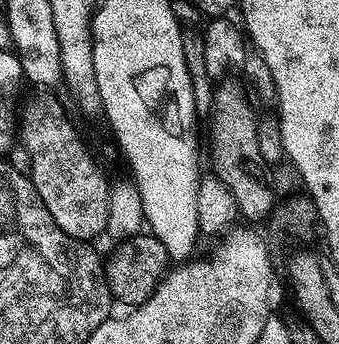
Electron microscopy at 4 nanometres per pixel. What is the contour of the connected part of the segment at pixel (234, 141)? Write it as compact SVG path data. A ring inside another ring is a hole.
M225 82L216 87L209 117L214 175L229 186L229 194L233 194L233 202L237 202L242 219L266 221L275 208L277 193L269 165L261 158L257 146L261 124L259 120L255 121L255 115L256 109L242 83L231 85L231 82Z

